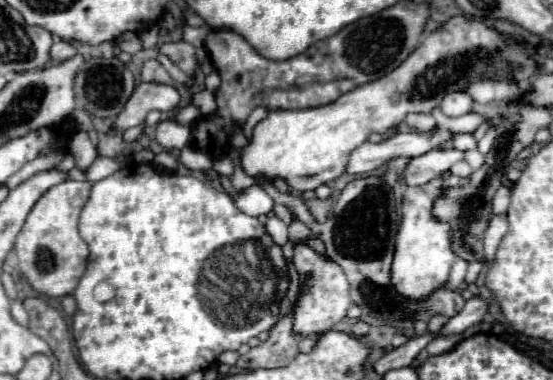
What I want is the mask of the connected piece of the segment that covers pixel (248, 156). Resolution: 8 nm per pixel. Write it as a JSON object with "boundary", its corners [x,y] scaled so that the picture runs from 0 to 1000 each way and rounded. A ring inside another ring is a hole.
{"boundary":[[[819,45],[797,76],[776,87],[718,187],[675,218],[656,218],[595,276],[544,292],[486,292],[486,303],[458,334],[447,382],[432,392],[436,439],[450,466],[515,471],[519,487],[541,508],[570,497],[624,455],[627,408],[664,371],[671,350],[714,339],[736,297],[779,297],[805,245],[841,239],[855,213],[884,203],[906,208],[910,192],[920,192],[928,213],[946,213],[967,187],[971,166],[946,118],[917,108],[870,55]]]}

